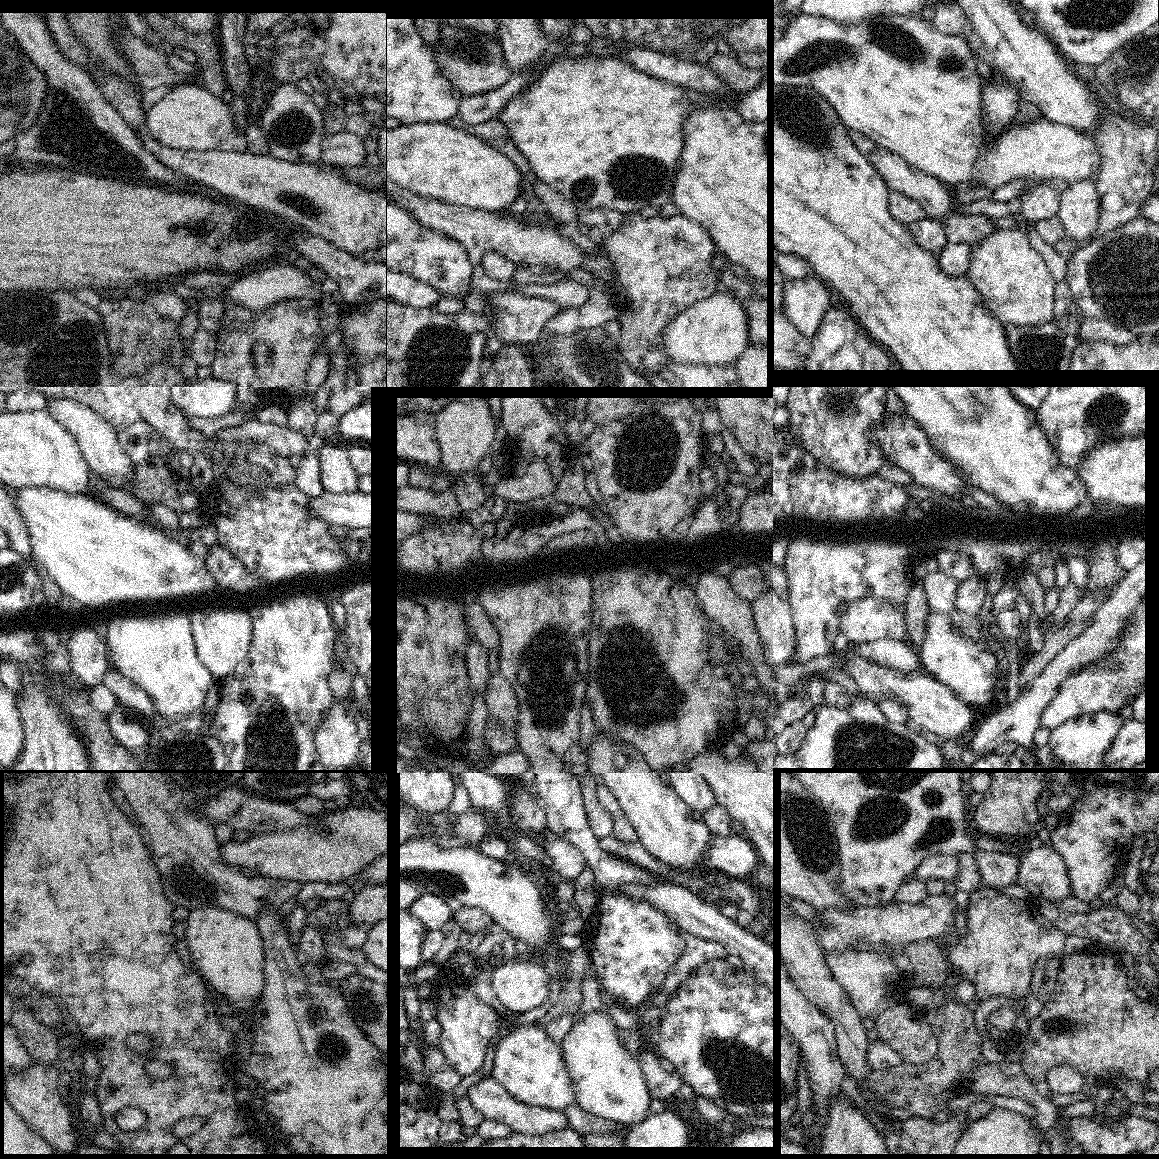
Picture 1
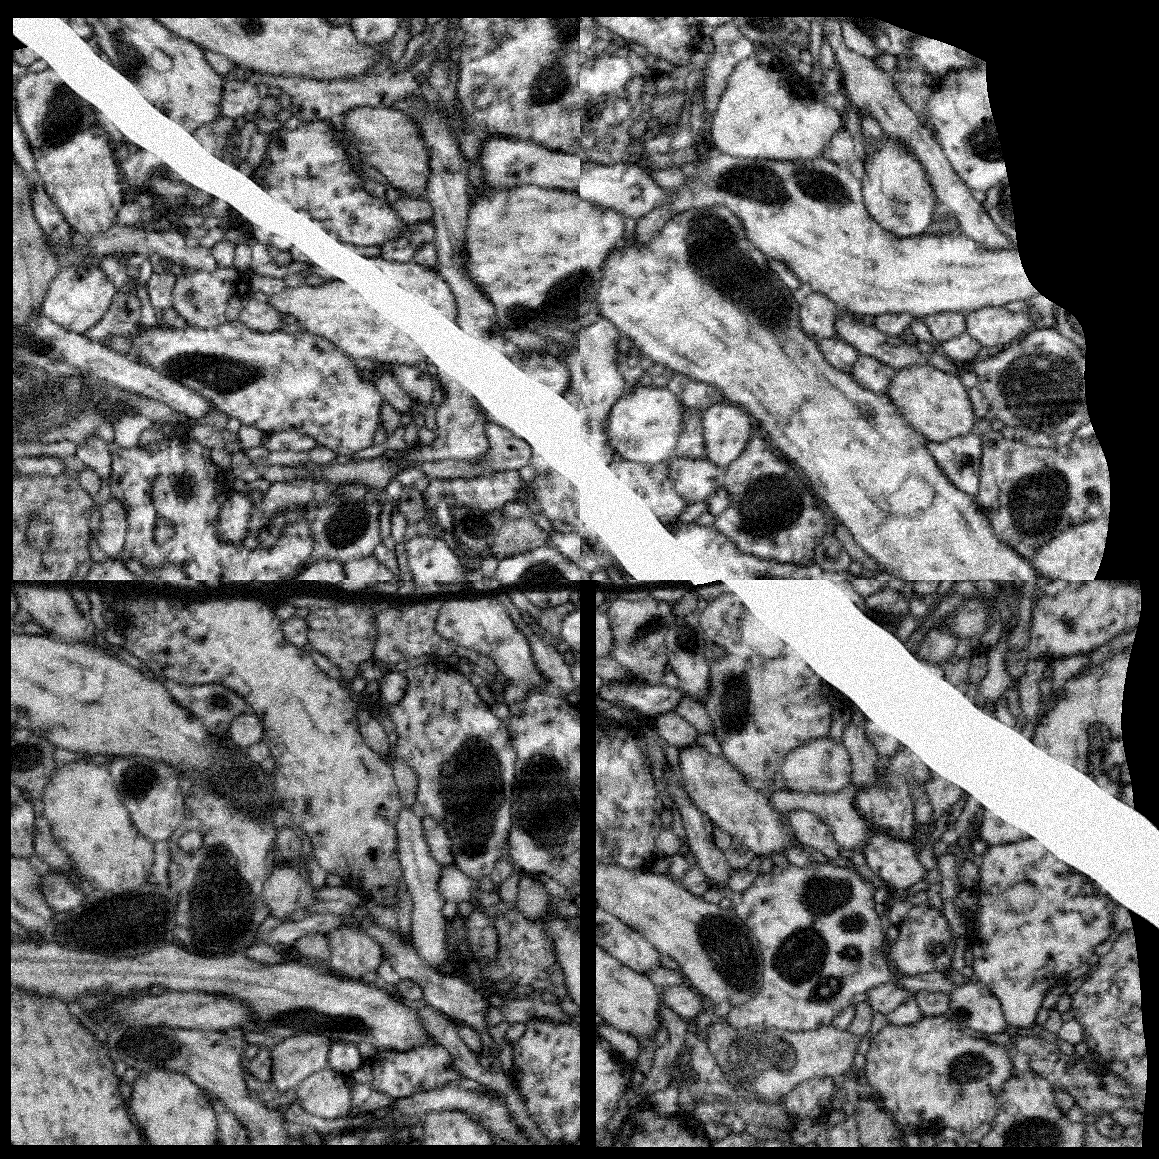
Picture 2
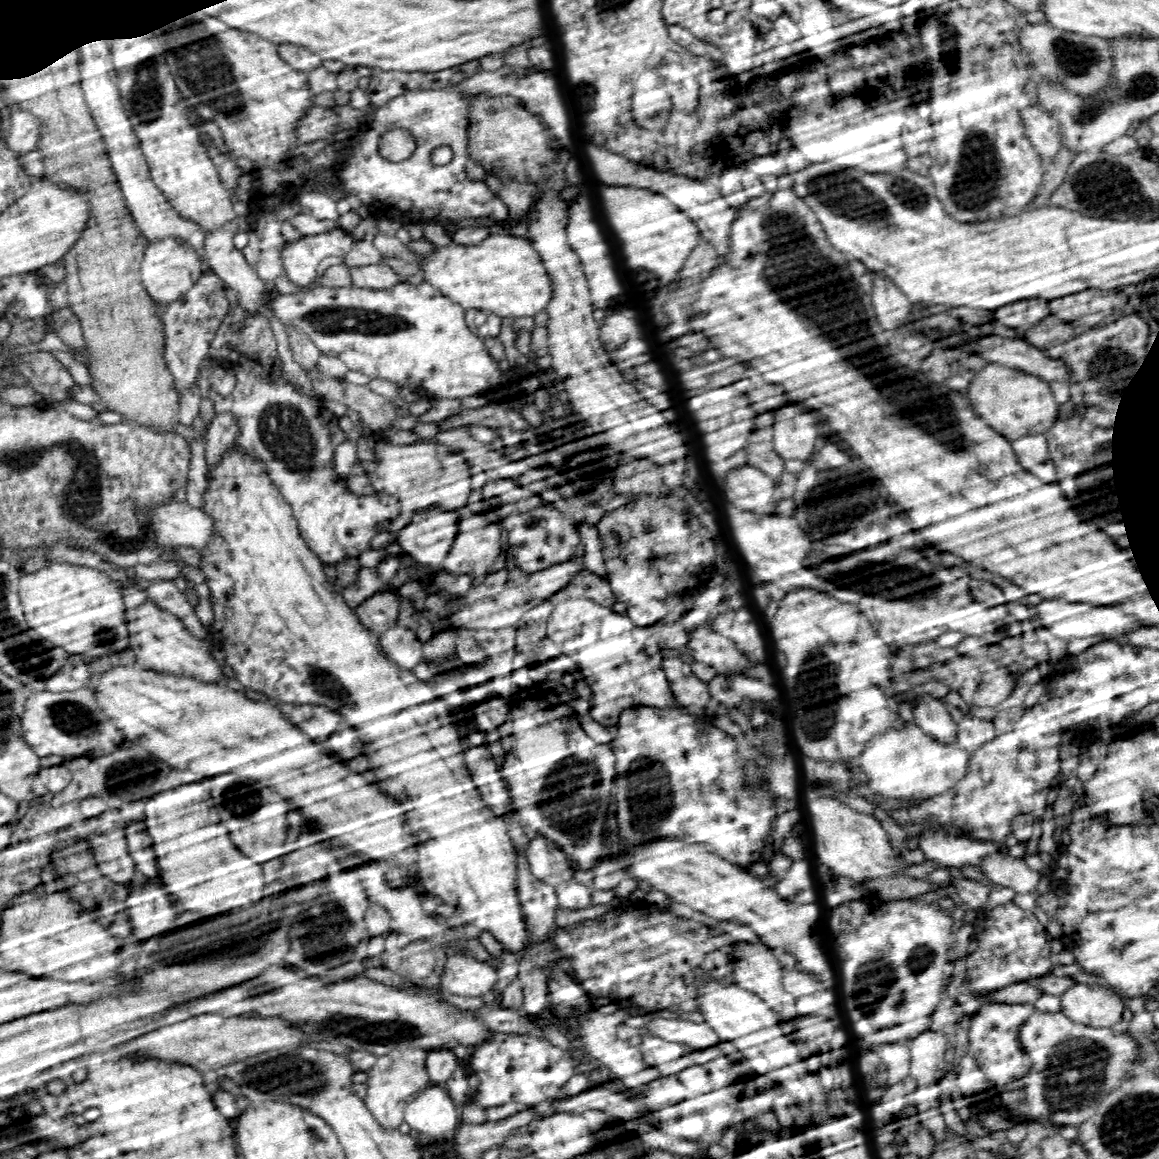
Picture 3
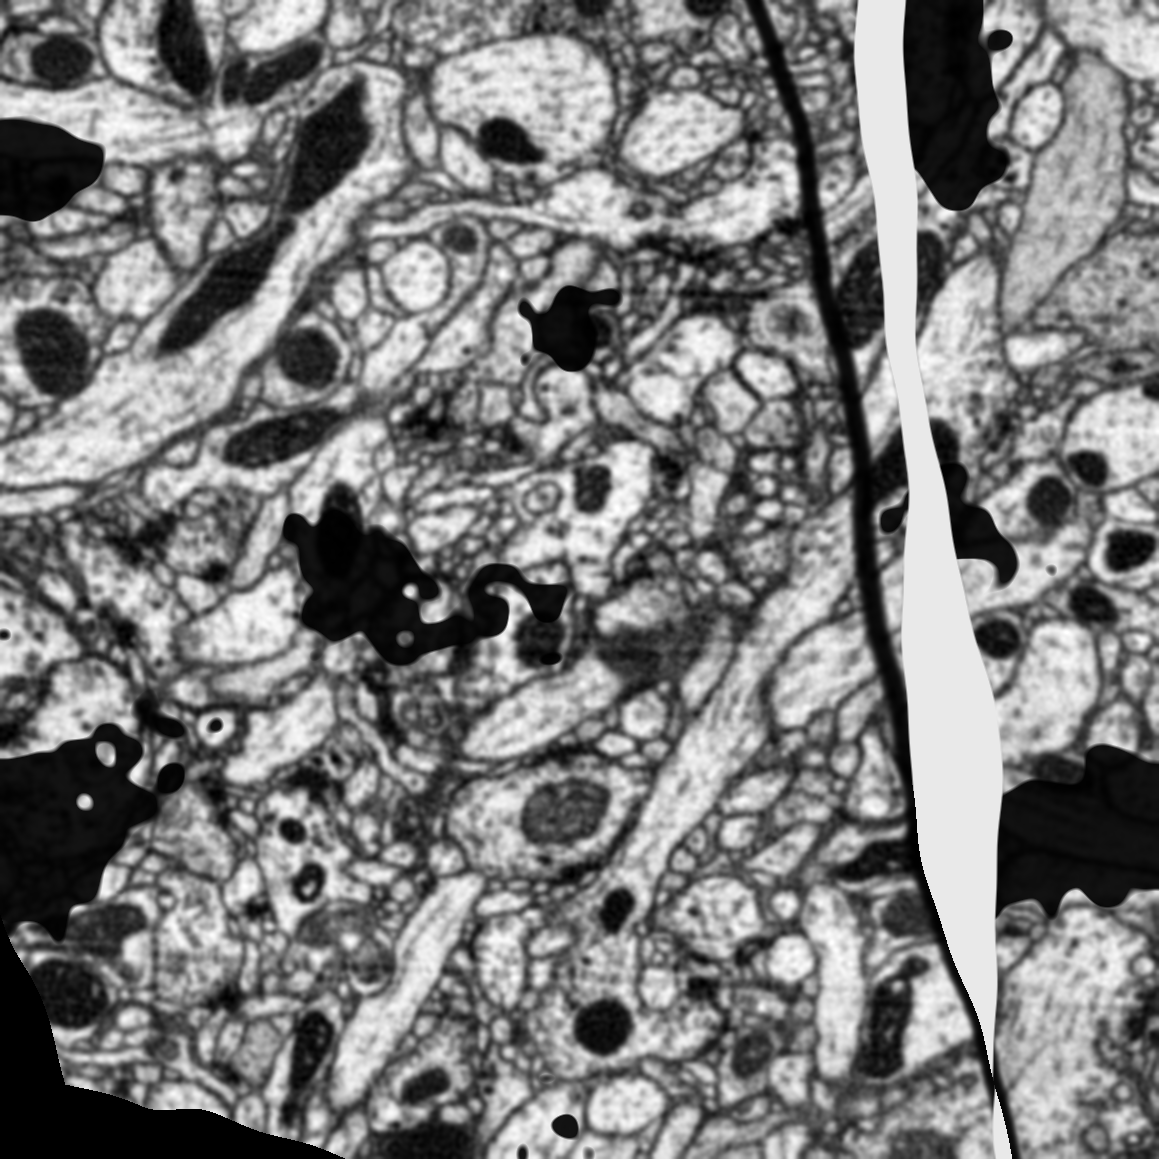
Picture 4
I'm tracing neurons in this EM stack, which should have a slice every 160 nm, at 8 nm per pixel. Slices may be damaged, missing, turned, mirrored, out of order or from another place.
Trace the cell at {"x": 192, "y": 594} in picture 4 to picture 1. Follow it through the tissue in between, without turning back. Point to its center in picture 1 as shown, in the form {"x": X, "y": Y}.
{"x": 941, "y": 592}

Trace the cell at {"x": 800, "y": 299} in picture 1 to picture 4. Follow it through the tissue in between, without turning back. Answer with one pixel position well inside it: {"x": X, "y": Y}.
{"x": 348, "y": 292}

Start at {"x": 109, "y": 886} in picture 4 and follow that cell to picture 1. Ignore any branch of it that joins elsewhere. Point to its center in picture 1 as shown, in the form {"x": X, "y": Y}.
{"x": 1043, "y": 872}

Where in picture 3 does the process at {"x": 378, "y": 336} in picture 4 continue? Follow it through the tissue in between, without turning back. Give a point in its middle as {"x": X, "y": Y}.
{"x": 761, "y": 454}

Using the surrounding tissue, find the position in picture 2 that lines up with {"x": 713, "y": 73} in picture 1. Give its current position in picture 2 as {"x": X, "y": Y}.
{"x": 614, "y": 174}

